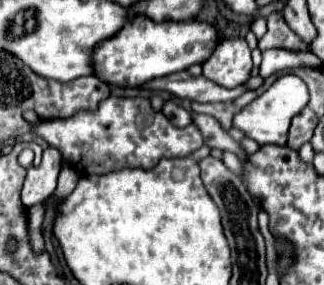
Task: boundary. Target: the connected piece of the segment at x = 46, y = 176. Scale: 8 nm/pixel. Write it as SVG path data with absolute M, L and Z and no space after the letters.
M54 147L46 148L40 166L28 168L28 176L22 190L22 202L26 208L44 202L54 192L60 168L62 168L60 152Z

